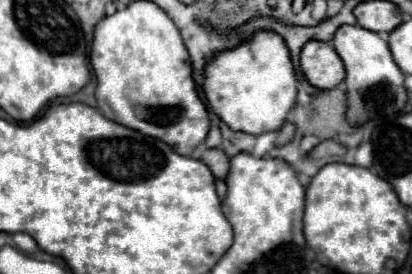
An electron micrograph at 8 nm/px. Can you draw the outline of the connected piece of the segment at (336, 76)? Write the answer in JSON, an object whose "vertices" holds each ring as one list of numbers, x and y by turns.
{"vertices":[[311,40,309,44,305,44,299,62,307,82,319,90,331,90,345,78,341,58,327,42]]}

